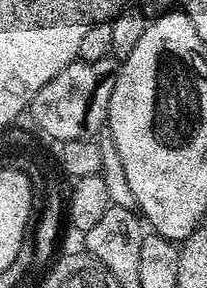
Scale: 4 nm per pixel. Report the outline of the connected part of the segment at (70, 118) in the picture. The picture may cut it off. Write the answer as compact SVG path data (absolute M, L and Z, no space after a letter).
M112 56L94 62L78 60L67 64L67 68L63 68L55 80L47 80L47 84L39 88L31 107L32 121L38 121L46 130L61 138L72 141L96 139L106 129L109 120L109 101L118 69L118 59Z

